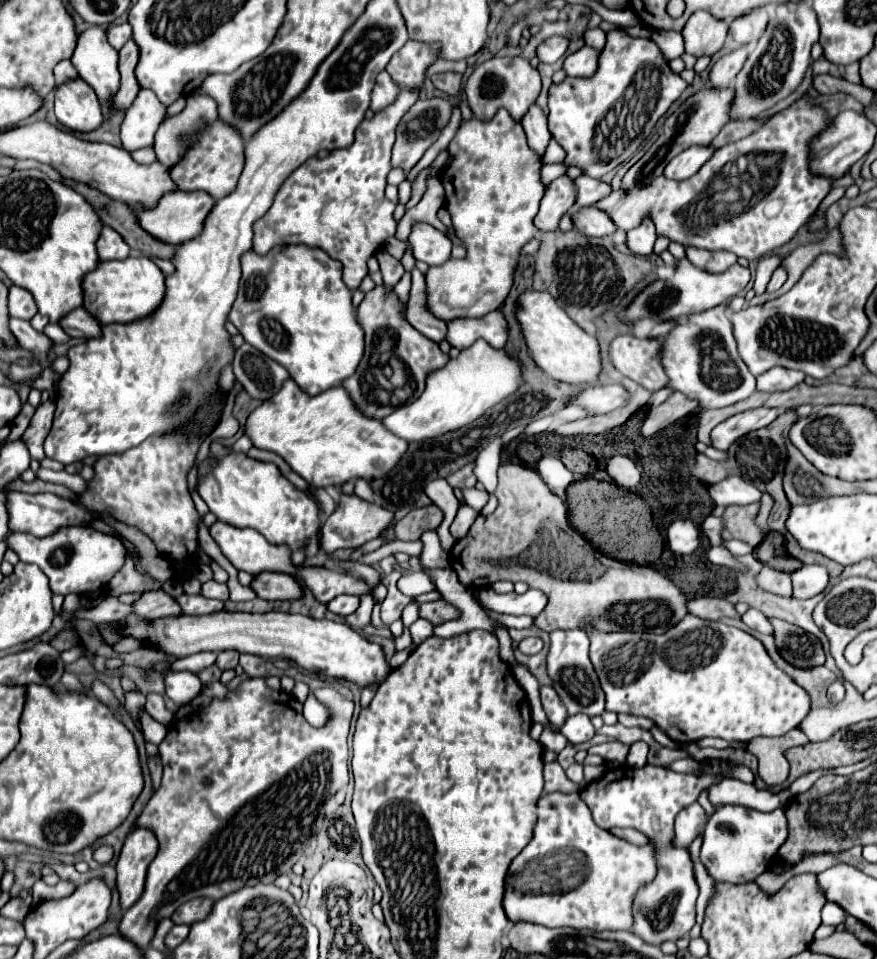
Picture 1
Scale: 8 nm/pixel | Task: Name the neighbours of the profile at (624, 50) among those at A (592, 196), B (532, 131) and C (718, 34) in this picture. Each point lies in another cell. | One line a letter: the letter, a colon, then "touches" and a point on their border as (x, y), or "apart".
A: touches (591, 177)
B: touches (549, 127)
C: apart

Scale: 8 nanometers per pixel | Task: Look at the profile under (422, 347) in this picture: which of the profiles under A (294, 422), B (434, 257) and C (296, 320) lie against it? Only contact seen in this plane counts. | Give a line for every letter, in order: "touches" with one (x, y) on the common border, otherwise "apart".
A: touches (356, 404)
B: apart
C: touches (364, 346)

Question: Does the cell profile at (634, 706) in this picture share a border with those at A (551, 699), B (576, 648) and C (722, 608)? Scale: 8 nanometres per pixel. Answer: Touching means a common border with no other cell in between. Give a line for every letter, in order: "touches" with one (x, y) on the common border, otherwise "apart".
A: apart
B: touches (594, 668)
C: touches (704, 618)

